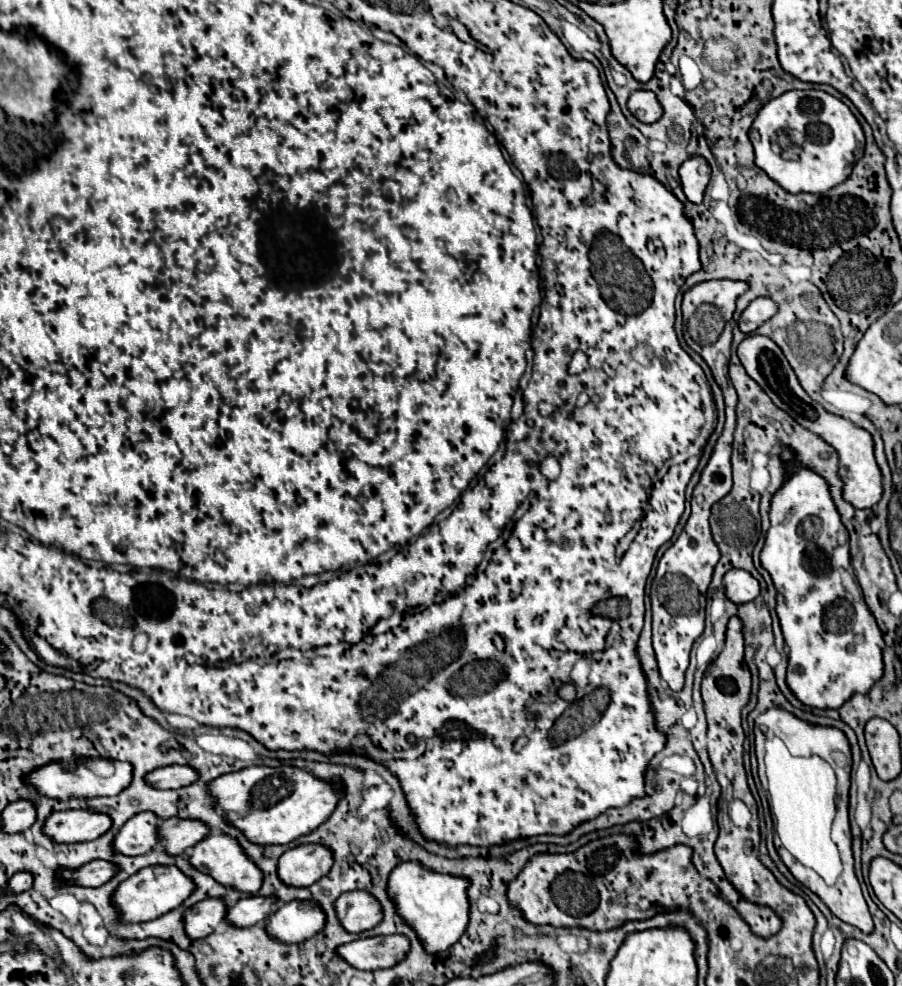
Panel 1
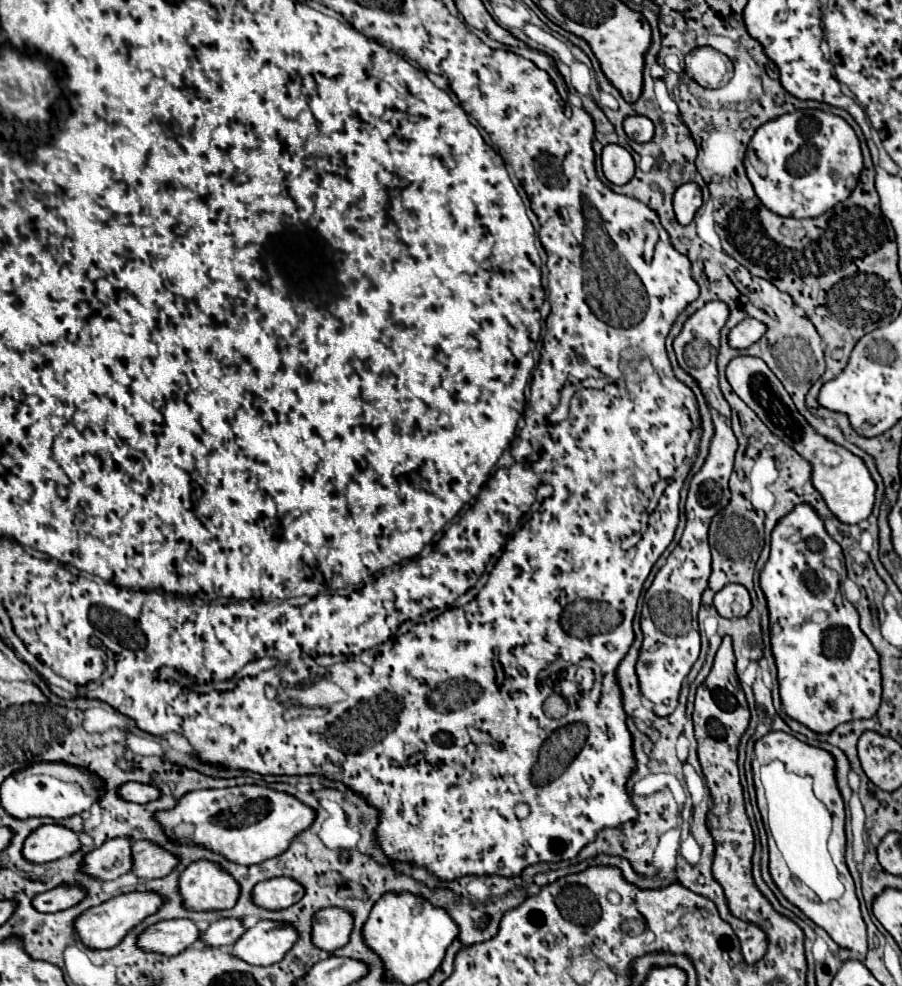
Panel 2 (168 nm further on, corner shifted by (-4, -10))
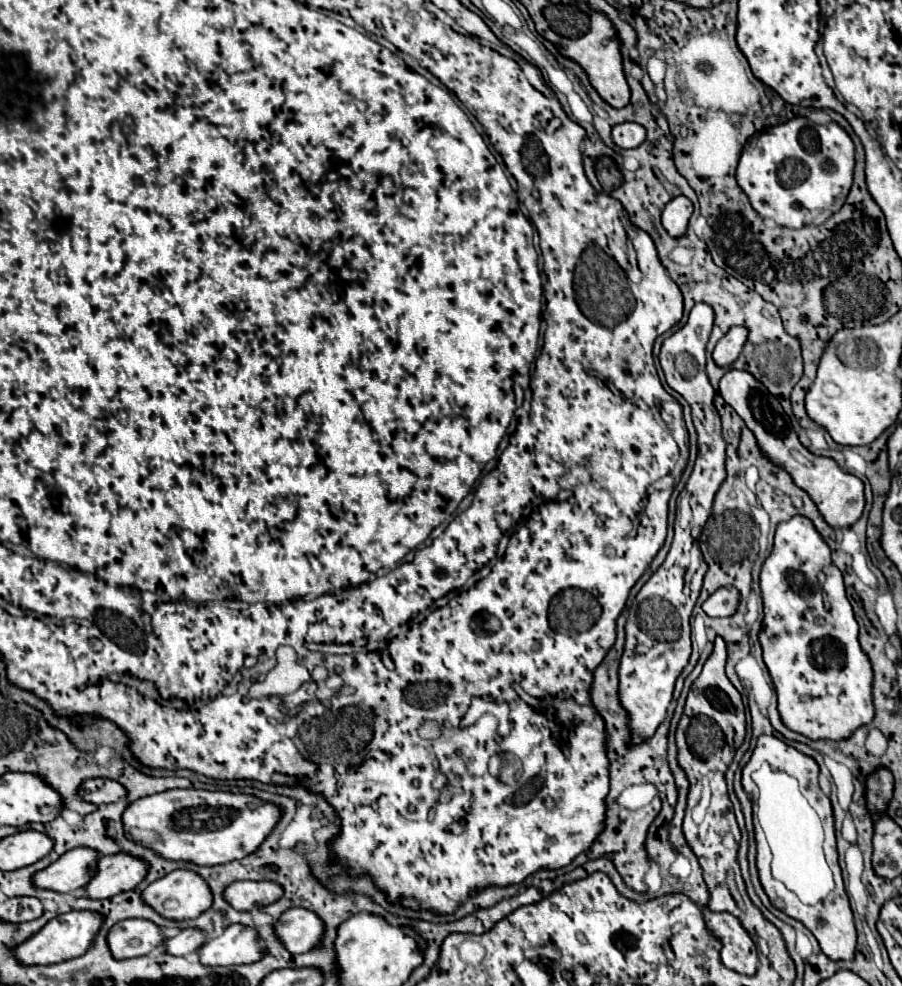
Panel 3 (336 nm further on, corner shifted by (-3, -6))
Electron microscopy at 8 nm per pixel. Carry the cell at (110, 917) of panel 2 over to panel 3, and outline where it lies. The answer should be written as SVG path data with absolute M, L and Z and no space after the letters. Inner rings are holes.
M95 912L59 914L53 920L49 920L37 934L17 944L13 948L13 958L23 966L49 966L49 964L59 964L59 962L77 958L87 950L87 946L91 946L91 938L95 938L95 934L99 932L101 922L103 918L99 918L99 914Z

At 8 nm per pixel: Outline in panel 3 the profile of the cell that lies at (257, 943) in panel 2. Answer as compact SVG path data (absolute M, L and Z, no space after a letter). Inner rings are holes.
M231 924L223 930L223 934L205 942L197 952L203 966L233 966L257 962L263 956L263 946L259 946L255 930Z

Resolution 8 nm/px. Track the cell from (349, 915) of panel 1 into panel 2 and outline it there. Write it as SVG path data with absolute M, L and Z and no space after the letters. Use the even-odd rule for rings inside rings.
M324 908L314 918L312 942L326 952L334 952L350 942L354 916L344 908Z

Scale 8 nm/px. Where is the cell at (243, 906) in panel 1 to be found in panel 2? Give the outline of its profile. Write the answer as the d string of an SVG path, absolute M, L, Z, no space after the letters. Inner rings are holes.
M220 918L220 920L212 922L208 930L204 930L200 940L208 942L210 946L232 946L242 938L244 932L246 932L244 920Z

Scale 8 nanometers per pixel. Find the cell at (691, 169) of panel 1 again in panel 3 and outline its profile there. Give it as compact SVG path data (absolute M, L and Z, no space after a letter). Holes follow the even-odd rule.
M673 198L661 214L661 224L671 238L681 238L687 230L687 222L691 214L693 214L693 206L687 198Z

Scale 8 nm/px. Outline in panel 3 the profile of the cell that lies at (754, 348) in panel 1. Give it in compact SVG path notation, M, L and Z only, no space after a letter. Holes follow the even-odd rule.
M731 368L721 378L719 394L725 400L725 404L729 404L739 414L739 418L745 422L745 426L753 432L761 454L771 464L783 468L791 476L791 480L811 496L819 514L831 528L845 528L859 520L863 506L865 506L863 482L857 476L843 472L835 464L835 460L815 456L807 448L803 448L803 444L797 440L797 434L793 432L791 424L787 422L787 416L783 414L779 400L771 398L771 394L767 394L767 390L763 390L763 384L759 380L755 380L751 374L743 372L743 370Z

